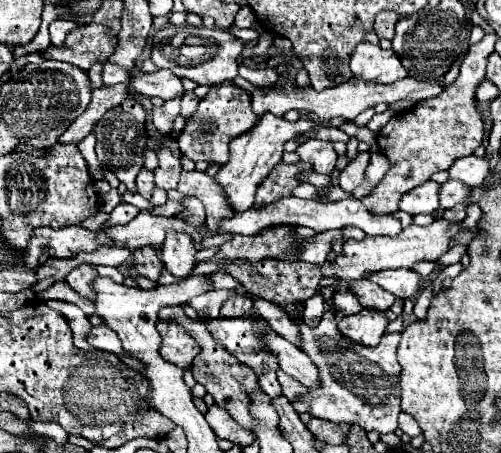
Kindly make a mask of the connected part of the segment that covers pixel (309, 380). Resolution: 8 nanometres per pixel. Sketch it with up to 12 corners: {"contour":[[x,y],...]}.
{"contour":[[272,330],[264,336],[286,374],[306,388],[320,386],[316,366]]}

